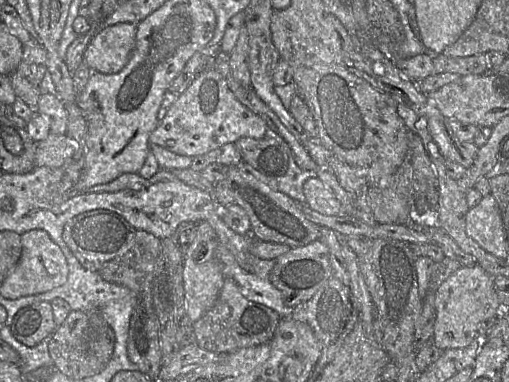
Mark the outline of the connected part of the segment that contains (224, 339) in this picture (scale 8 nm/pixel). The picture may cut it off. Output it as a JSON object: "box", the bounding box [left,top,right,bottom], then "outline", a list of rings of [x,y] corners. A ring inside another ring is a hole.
{"box":[193,277,282,354],"outline":[[[226,277],[216,303],[195,323],[193,331],[196,344],[217,354],[257,346],[269,341],[282,317],[274,310],[248,300],[232,277]]]}

